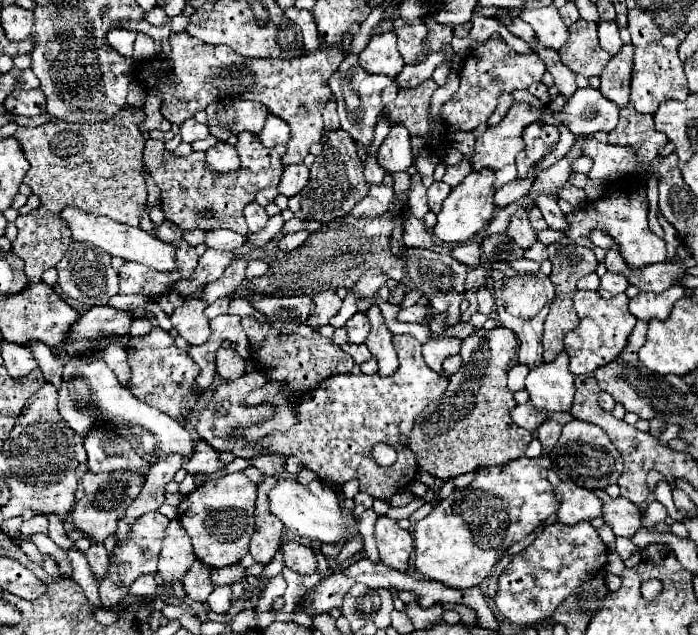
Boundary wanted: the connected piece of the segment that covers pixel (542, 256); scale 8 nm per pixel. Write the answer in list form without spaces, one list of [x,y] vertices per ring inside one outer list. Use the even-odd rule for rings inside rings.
[[[537,241],[531,249],[525,251],[525,257],[527,259],[533,259],[533,261],[539,261],[539,263],[545,261],[547,259],[547,245],[543,245],[541,241]]]

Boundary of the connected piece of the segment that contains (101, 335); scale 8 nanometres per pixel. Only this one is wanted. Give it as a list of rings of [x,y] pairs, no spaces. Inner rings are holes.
[[[91,307],[83,313],[69,329],[67,341],[61,343],[55,351],[55,359],[67,363],[73,353],[93,349],[109,335],[125,335],[131,325],[129,311],[117,311],[111,307]]]

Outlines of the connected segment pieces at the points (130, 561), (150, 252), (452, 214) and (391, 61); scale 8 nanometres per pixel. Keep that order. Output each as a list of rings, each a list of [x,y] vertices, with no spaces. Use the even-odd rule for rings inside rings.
[[[159,511],[145,513],[131,527],[127,541],[123,541],[123,545],[115,547],[113,557],[111,557],[111,567],[109,567],[107,575],[103,577],[103,581],[99,583],[99,597],[101,597],[101,603],[103,603],[105,609],[119,605],[129,595],[129,585],[139,575],[143,575],[143,573],[155,575],[157,573],[157,561],[159,561],[159,553],[161,553],[161,547],[163,547],[167,525],[169,525],[169,519],[165,515],[161,515]]]
[[[65,207],[61,217],[69,223],[69,227],[73,231],[73,241],[89,241],[91,245],[97,245],[99,249],[103,249],[111,257],[121,257],[123,261],[137,261],[137,263],[143,263],[147,267],[159,269],[163,273],[177,269],[175,247],[171,243],[159,241],[157,237],[145,233],[139,227],[131,227],[131,225],[119,223],[119,221],[113,221],[109,217],[95,217],[95,215],[83,213],[75,207]]]
[[[483,169],[483,171],[471,171],[461,185],[457,185],[449,197],[443,201],[443,207],[437,215],[437,223],[433,227],[433,233],[445,241],[445,243],[463,243],[467,239],[471,239],[475,233],[479,233],[489,219],[493,217],[493,179],[495,175],[491,173],[491,169]]]
[[[393,31],[371,37],[367,47],[359,53],[359,61],[369,73],[381,73],[387,77],[397,77],[405,67]]]

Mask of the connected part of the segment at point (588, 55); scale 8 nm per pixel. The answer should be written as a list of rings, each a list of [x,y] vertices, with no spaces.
[[[579,19],[569,27],[569,39],[559,49],[561,61],[575,69],[577,75],[600,76],[611,56],[599,49],[597,43],[597,23]]]

